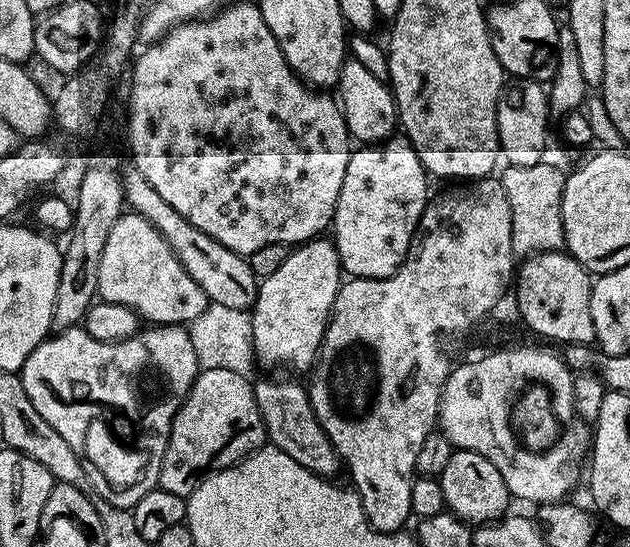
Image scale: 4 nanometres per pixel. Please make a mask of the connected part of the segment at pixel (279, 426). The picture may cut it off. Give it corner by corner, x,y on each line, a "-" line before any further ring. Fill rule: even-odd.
257,381
253,382
256,403
260,407
260,415
266,424
266,435
269,444
275,445
284,455
292,455
300,467
315,473
317,477
337,478
339,469
343,468
336,447
324,435
316,415
312,411
310,394
294,381

